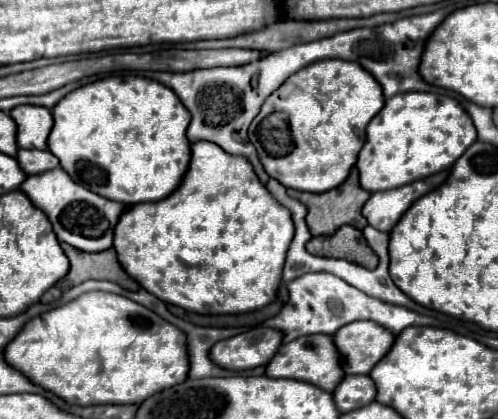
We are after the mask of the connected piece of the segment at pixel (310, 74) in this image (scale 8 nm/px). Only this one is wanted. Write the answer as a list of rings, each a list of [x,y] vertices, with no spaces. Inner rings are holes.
[[[319,60],[289,76],[289,80],[285,80],[285,84],[265,100],[261,112],[249,126],[249,140],[257,148],[265,172],[285,188],[327,192],[343,184],[349,176],[349,170],[355,166],[357,154],[363,148],[365,128],[383,104],[385,96],[381,86],[361,66],[347,60]]]

